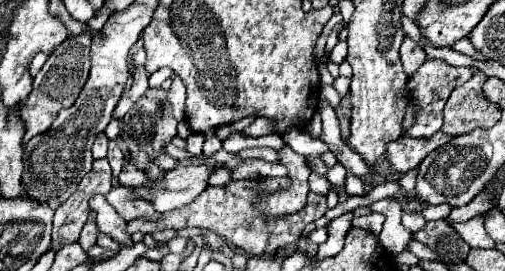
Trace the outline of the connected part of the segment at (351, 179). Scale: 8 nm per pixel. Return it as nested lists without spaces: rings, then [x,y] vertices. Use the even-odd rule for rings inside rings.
[[[347,171],[345,189],[347,189],[349,195],[361,195],[363,193],[363,183],[361,183],[361,179],[353,171]]]

